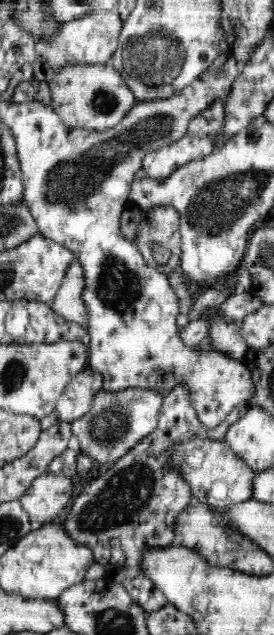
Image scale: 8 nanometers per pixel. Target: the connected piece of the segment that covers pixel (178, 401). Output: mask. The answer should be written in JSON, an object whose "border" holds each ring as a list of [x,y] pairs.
{"border":[[[175,385],[162,400],[156,429],[130,448],[125,456],[102,470],[99,477],[74,498],[71,510],[65,514],[63,529],[69,537],[88,546],[96,563],[104,567],[106,576],[124,586],[146,613],[161,610],[167,599],[141,572],[141,552],[145,547],[171,545],[176,535],[177,518],[194,500],[184,478],[174,468],[169,468],[165,451],[177,439],[187,439],[188,436],[224,440],[231,423],[237,422],[248,409],[246,404],[237,405],[221,424],[209,428],[197,419],[197,409],[191,403],[189,389]]]}

